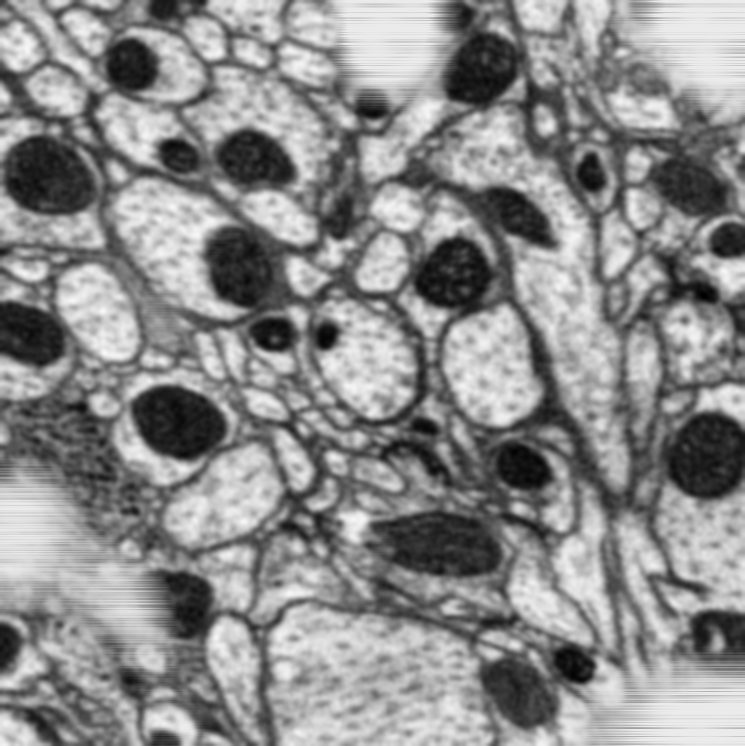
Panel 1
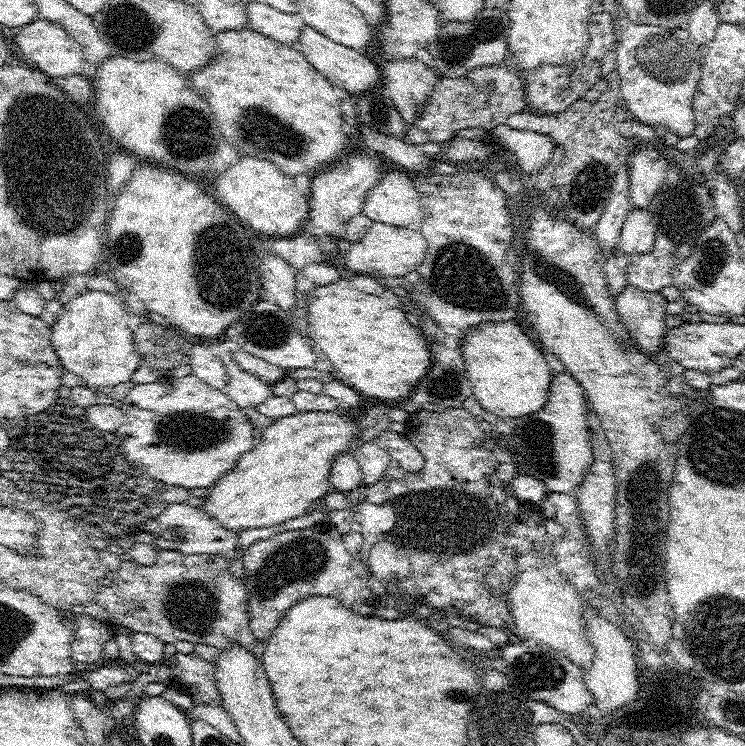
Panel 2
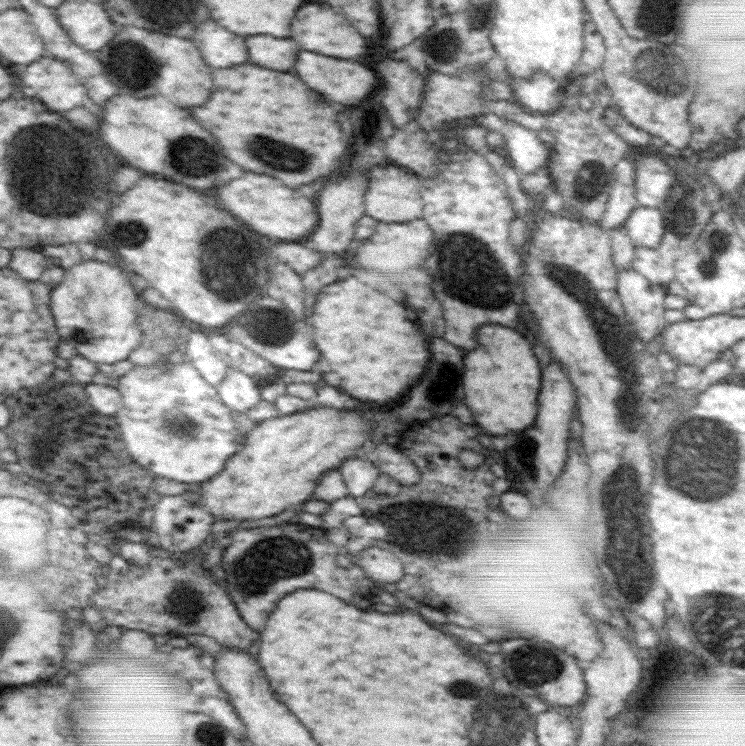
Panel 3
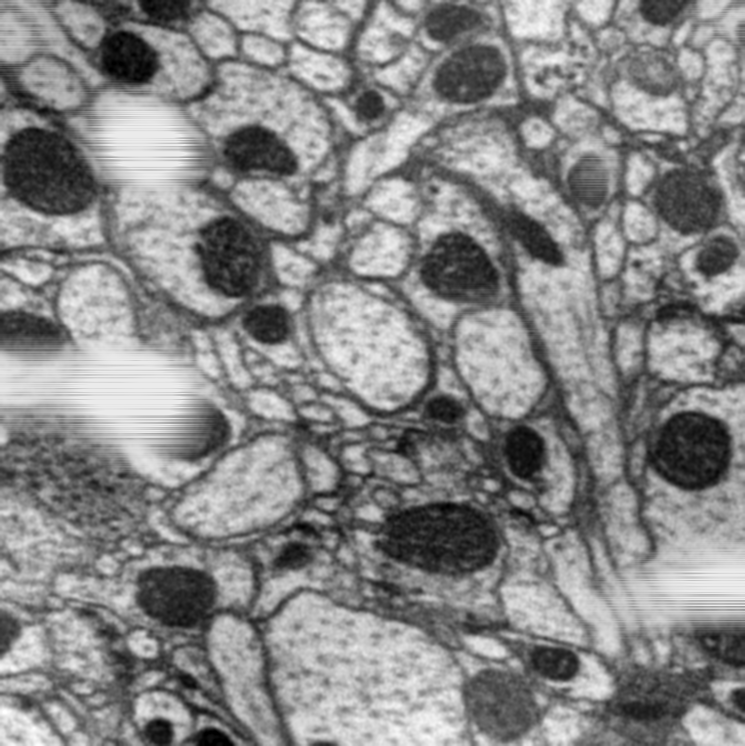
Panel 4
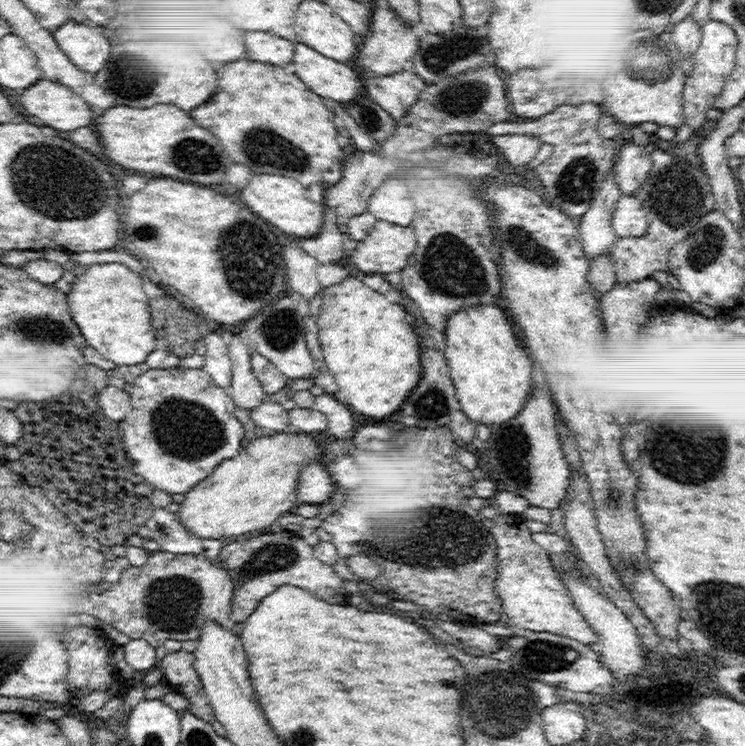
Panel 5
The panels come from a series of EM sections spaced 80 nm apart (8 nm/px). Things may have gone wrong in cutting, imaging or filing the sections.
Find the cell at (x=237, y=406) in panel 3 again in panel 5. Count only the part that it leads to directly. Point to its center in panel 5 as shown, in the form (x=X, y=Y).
(x=247, y=393)

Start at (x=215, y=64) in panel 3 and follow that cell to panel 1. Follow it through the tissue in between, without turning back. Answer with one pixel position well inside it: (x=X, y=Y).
(x=207, y=36)

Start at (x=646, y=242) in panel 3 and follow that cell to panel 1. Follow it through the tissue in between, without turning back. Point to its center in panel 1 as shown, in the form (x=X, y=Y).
(x=642, y=210)

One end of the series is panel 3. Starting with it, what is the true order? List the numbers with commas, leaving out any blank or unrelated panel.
3, 2, 5, 4, 1

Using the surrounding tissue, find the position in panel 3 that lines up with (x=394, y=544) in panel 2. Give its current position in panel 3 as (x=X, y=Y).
(x=386, y=550)

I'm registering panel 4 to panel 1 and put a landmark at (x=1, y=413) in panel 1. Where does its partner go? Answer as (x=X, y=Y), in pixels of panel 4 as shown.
(x=0, y=421)

